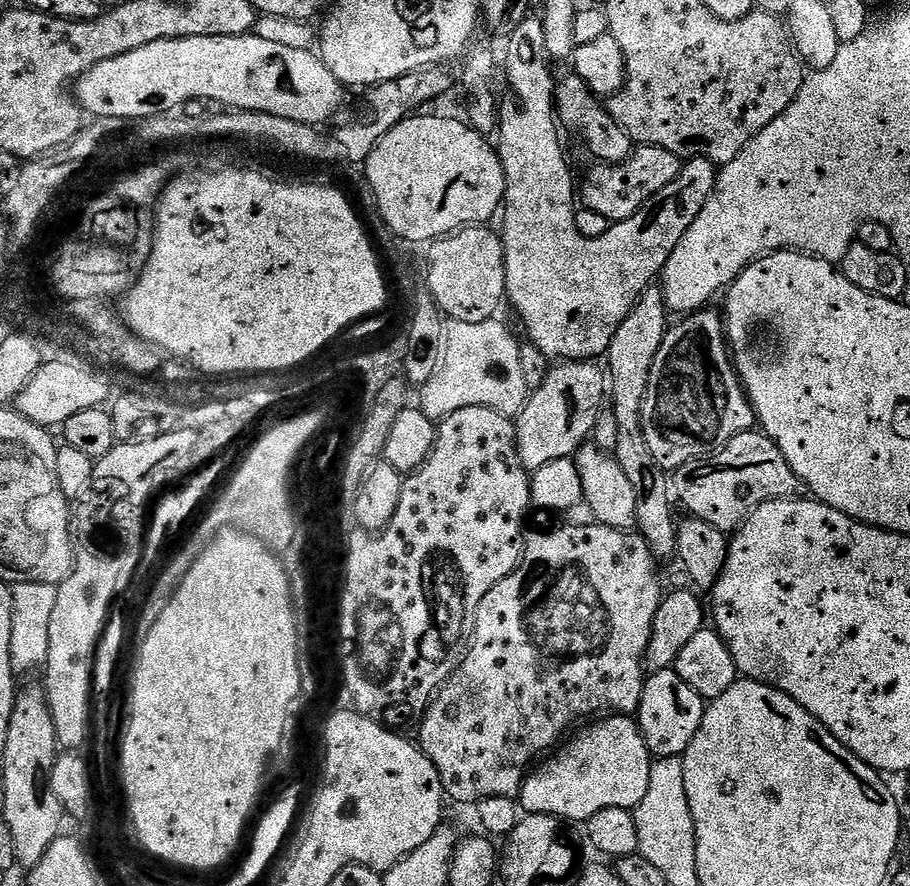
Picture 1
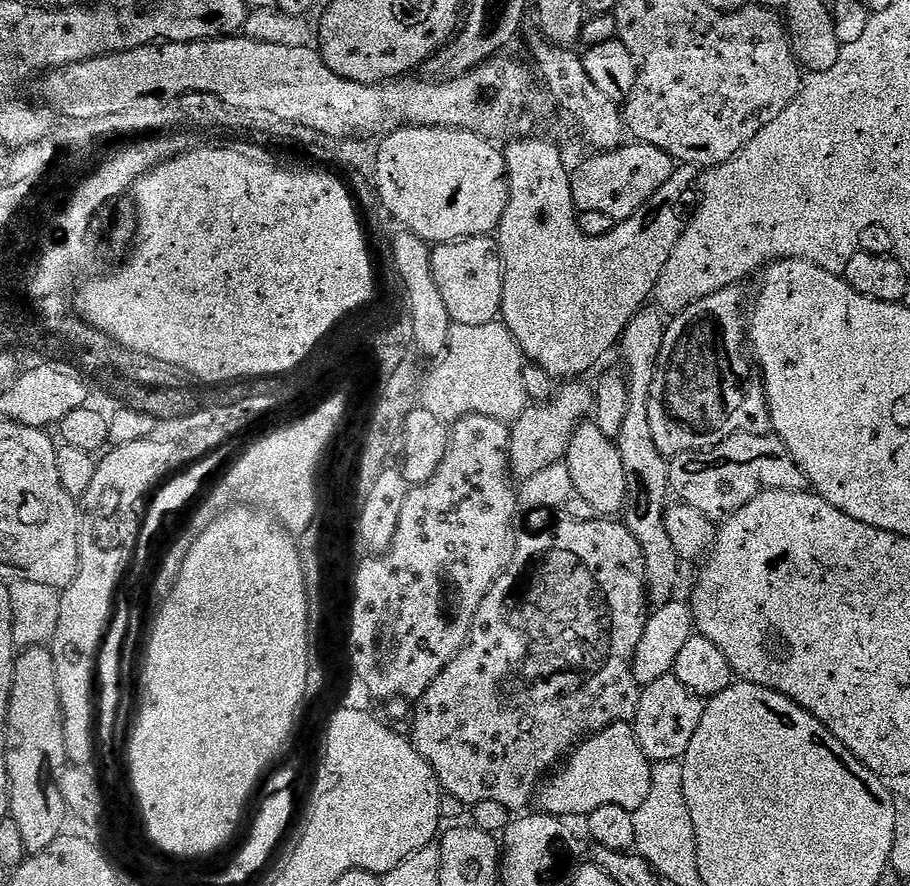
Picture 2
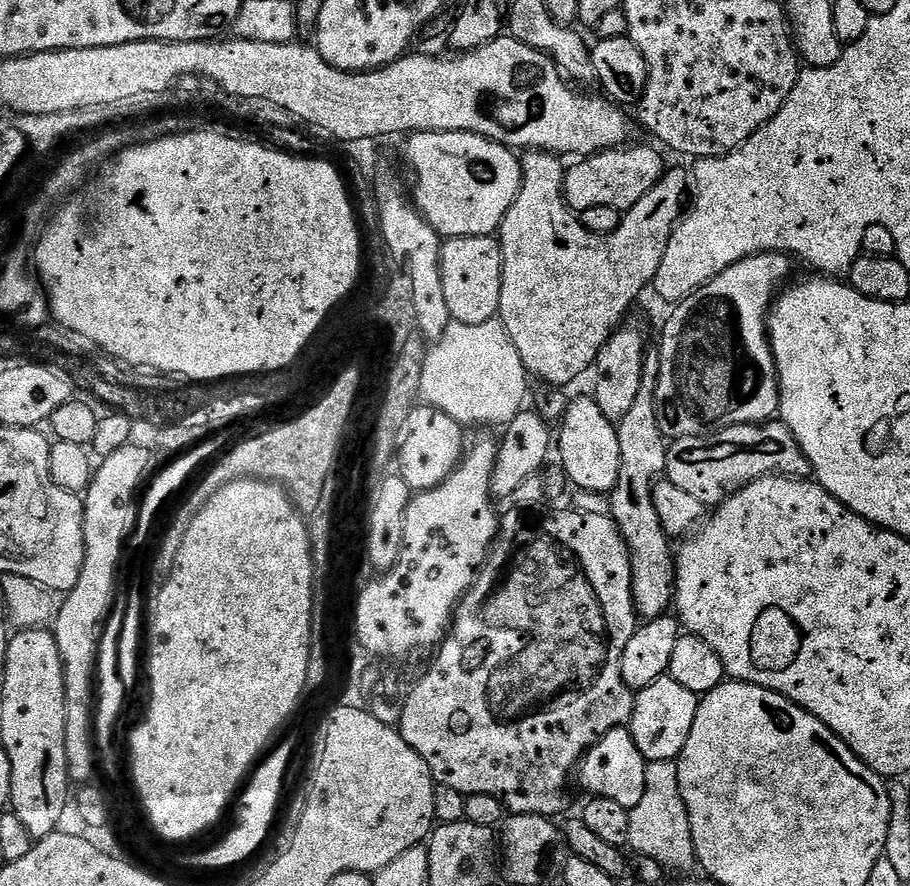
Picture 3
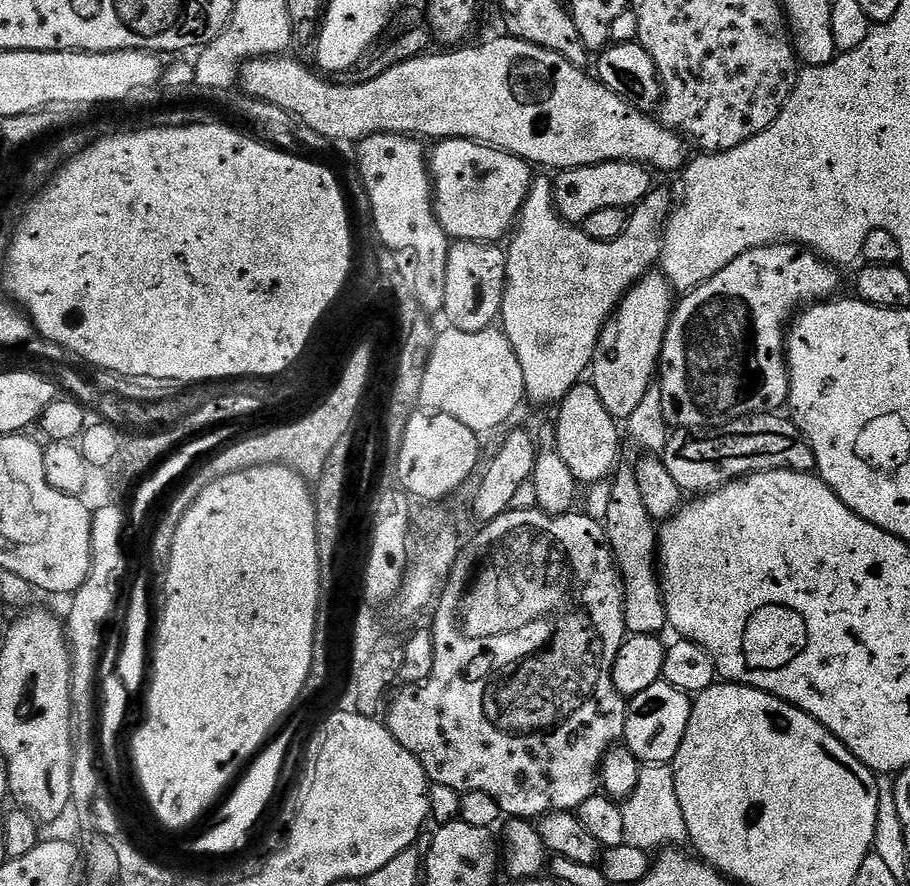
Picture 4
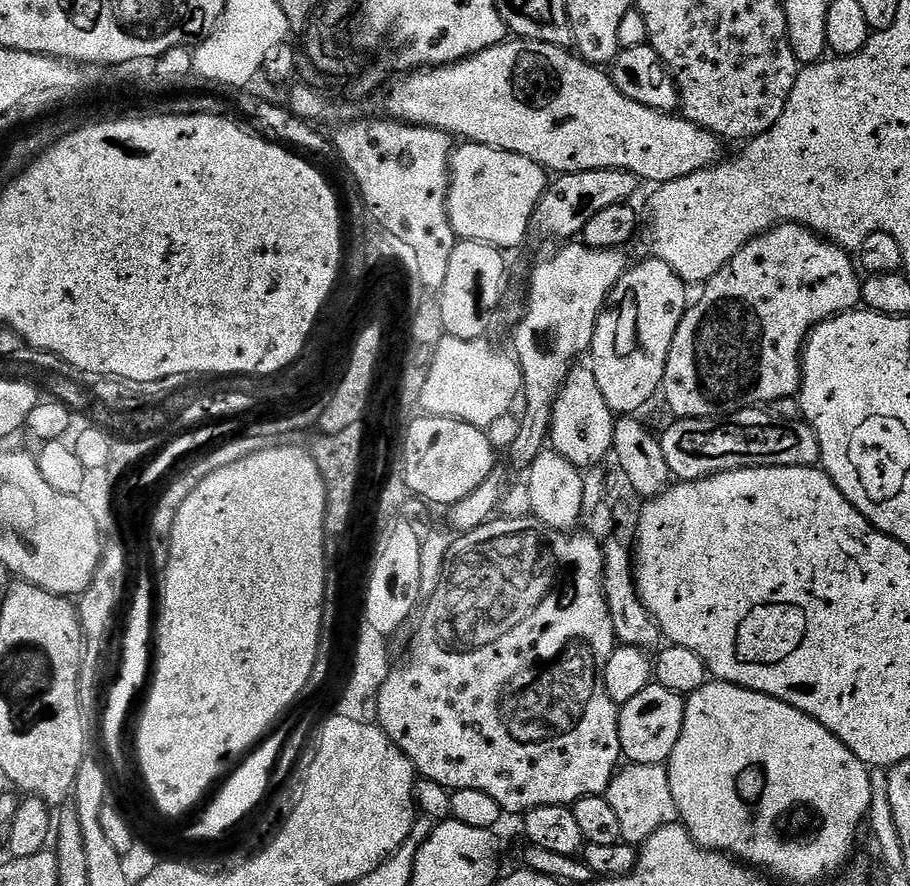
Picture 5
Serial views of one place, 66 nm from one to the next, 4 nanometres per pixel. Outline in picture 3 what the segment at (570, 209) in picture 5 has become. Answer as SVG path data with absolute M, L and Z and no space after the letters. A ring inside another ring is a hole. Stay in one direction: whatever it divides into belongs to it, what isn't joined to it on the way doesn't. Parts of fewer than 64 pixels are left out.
M617 146L594 156L586 156L575 161L573 168L569 167L564 173L564 197L569 208L579 214L586 211L590 206L606 206L617 210L627 210L635 206L638 201L650 194L654 186L664 177L666 163L652 148L628 148L629 146Z

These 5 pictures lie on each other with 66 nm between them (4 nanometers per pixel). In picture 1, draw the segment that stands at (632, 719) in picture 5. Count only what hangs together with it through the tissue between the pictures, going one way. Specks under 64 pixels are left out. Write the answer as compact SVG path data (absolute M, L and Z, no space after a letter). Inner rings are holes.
M675 667L652 672L644 682L638 723L653 757L683 757L690 742L694 742L694 734L698 734L698 726L702 726L705 707L706 701L700 697L698 690L694 690L694 686L689 686L687 682L682 682Z

